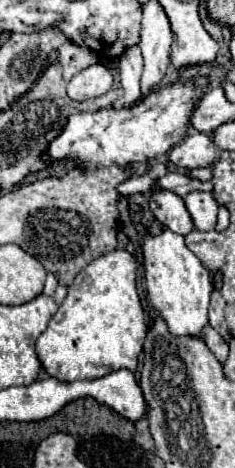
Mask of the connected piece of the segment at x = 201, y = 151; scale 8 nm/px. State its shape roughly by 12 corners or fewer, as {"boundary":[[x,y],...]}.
{"boundary":[[206,133],[186,135],[168,157],[182,169],[208,167],[218,149]]}

